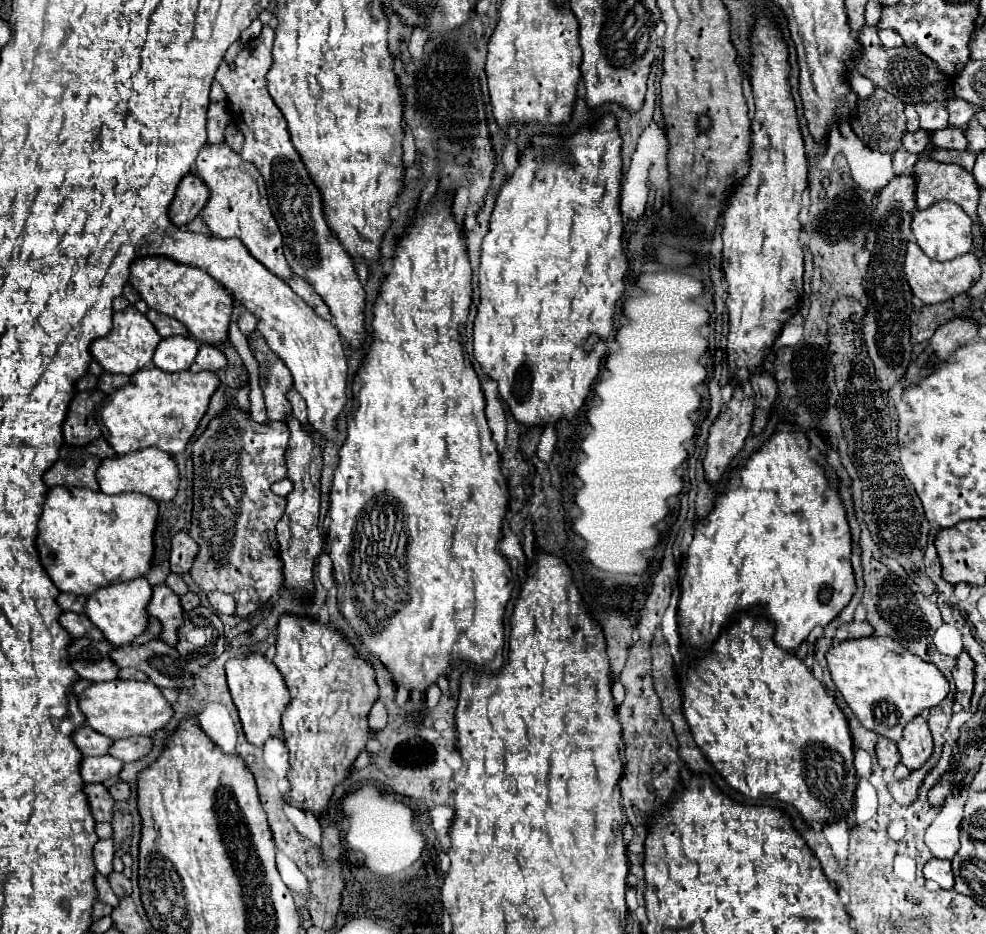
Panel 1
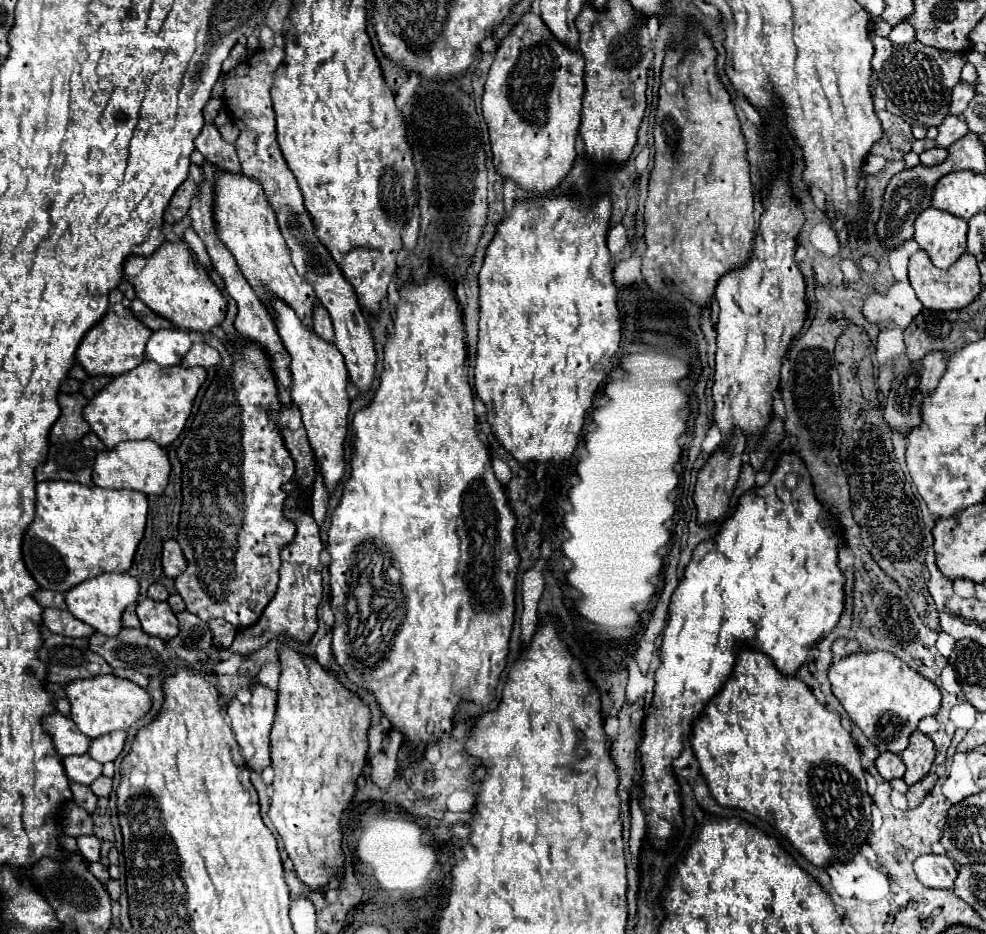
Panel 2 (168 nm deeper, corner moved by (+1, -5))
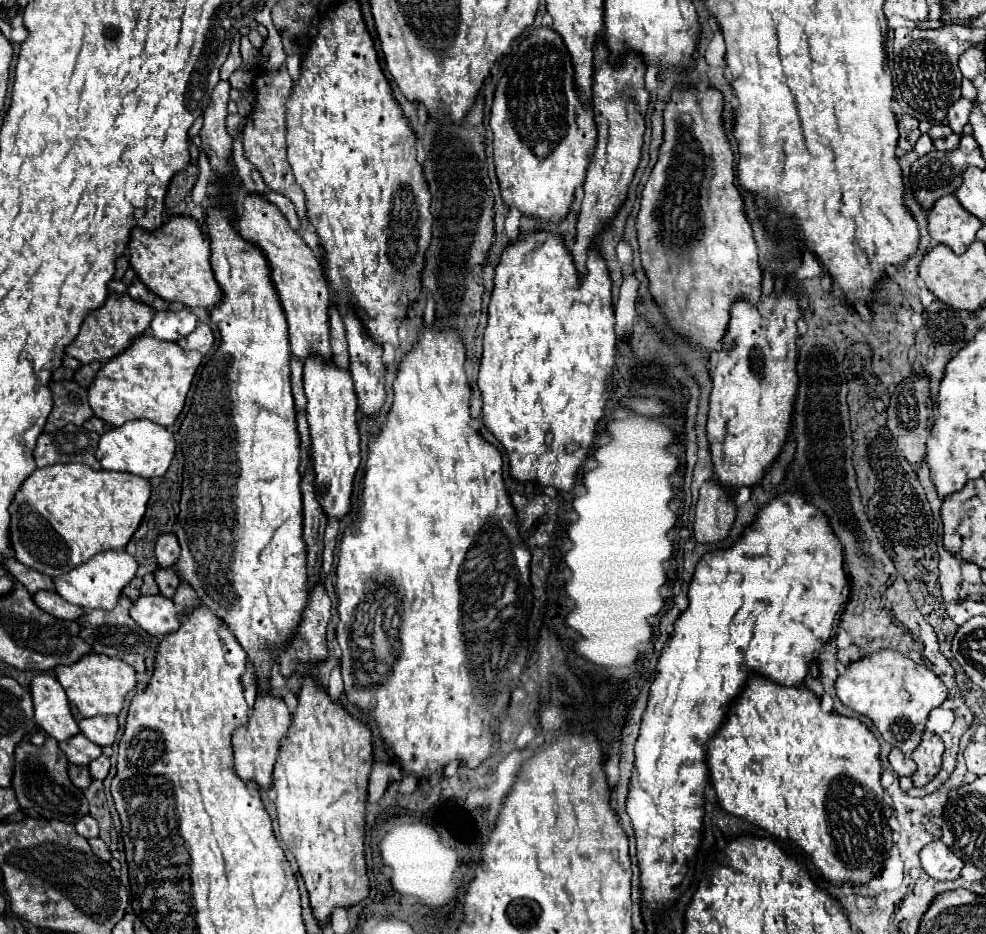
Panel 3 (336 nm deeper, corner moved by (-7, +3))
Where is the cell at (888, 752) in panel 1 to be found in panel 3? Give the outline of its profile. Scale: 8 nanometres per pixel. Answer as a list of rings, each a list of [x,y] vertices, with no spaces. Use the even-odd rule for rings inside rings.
[[[892,749],[888,755],[888,761],[894,767],[896,775],[900,775],[900,777],[912,777],[916,771],[916,763],[908,755],[900,753],[900,749]]]

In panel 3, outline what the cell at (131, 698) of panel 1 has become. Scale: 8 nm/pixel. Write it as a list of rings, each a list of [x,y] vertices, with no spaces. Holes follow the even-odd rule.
[[[88,653],[88,657],[82,657],[82,661],[76,661],[76,665],[54,669],[54,675],[82,717],[118,715],[124,705],[124,697],[136,687],[136,671],[130,665],[126,665],[122,659],[104,657],[98,653]]]

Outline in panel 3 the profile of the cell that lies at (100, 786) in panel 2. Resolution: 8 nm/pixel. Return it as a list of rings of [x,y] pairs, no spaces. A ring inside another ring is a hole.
[[[100,755],[96,761],[92,761],[88,765],[88,769],[90,769],[90,773],[92,773],[94,779],[100,779],[102,781],[108,775],[108,771],[110,771],[110,761],[108,761],[106,755]]]

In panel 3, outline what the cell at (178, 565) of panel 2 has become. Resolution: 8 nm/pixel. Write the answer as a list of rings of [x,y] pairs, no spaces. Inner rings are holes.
[[[164,533],[156,541],[156,561],[160,567],[172,567],[180,557],[180,545],[174,533]]]

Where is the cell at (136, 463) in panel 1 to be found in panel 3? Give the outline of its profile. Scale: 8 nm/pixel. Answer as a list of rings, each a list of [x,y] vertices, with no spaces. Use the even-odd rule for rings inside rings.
[[[128,421],[128,425],[112,427],[106,433],[102,433],[96,449],[96,459],[102,465],[102,469],[126,471],[144,479],[152,479],[168,471],[170,461],[174,457],[174,449],[176,441],[166,427],[156,425],[152,421]]]

